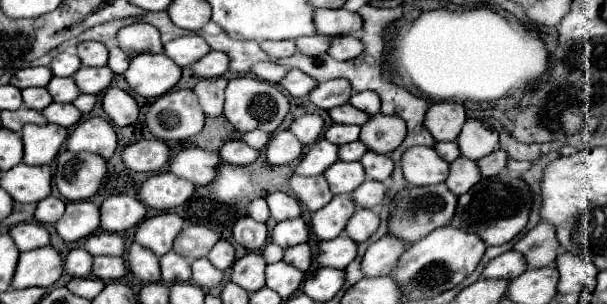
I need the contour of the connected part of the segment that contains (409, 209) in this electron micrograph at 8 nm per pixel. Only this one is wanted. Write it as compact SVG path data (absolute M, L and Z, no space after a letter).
M444 183L428 185L428 187L406 187L398 191L390 205L390 219L388 219L388 235L400 237L406 243L416 243L422 237L426 237L430 231L444 227L450 223L454 211L456 211L458 197L448 191Z

